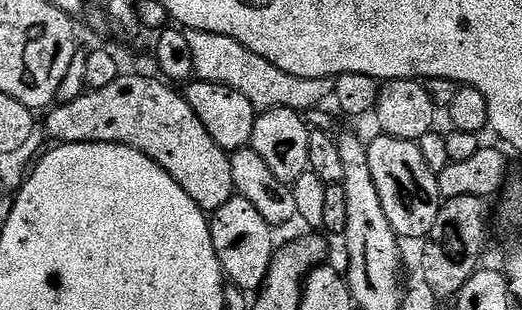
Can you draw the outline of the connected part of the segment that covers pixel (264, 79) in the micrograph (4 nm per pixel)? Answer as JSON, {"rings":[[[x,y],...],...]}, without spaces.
{"rings":[[[187,31],[189,49],[193,49],[193,65],[195,75],[204,83],[219,83],[223,87],[237,89],[237,93],[245,93],[249,101],[259,111],[268,111],[274,107],[288,107],[300,113],[318,108],[335,94],[335,79],[306,79],[293,77],[277,65],[265,61],[265,57],[257,57],[245,45],[241,45],[233,37],[225,37],[217,33],[204,31]]]}

